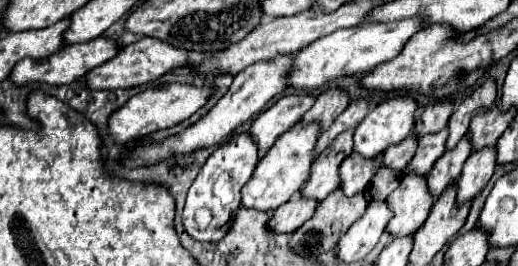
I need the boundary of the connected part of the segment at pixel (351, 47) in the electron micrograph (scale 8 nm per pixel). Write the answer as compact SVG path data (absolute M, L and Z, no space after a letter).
M403 19L395 23L363 23L325 35L293 57L293 65L287 73L287 87L313 91L339 77L351 77L361 73L365 75L387 59L393 59L399 53L399 47L403 47L403 43L421 27L423 23L419 23L419 19Z

